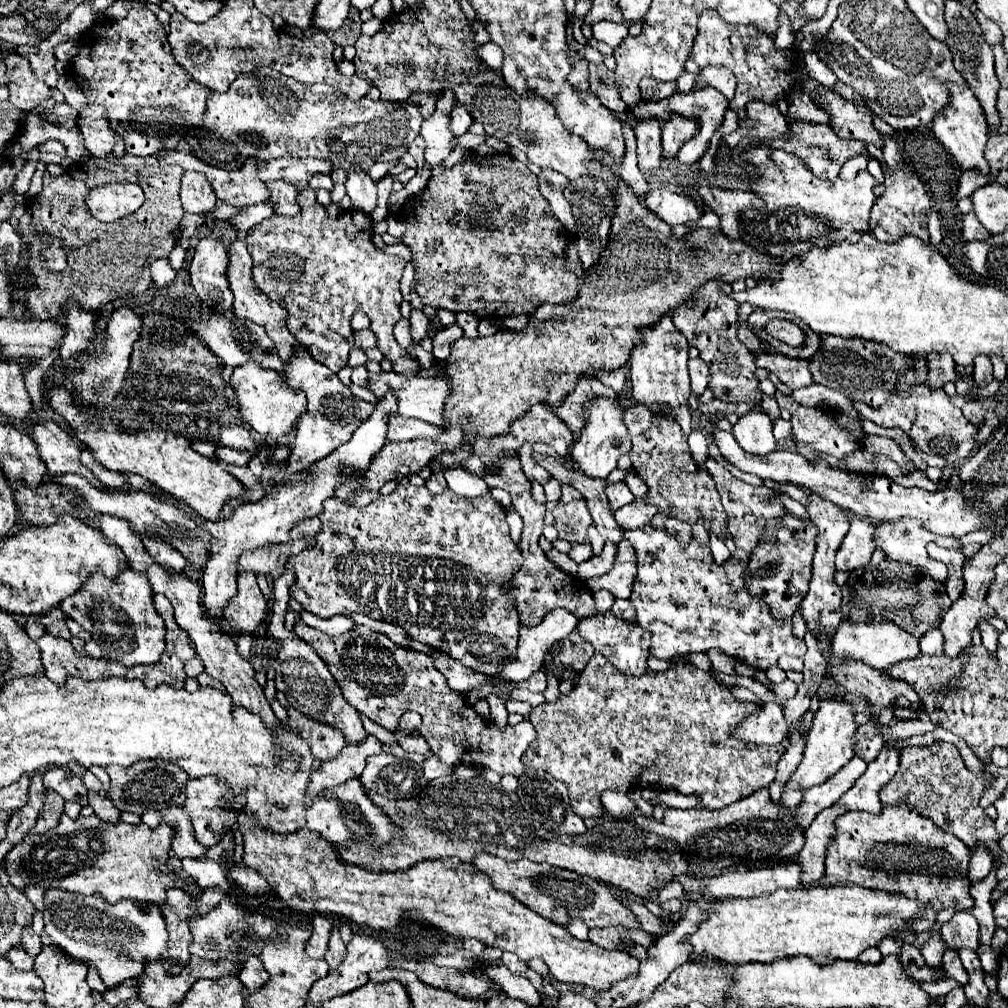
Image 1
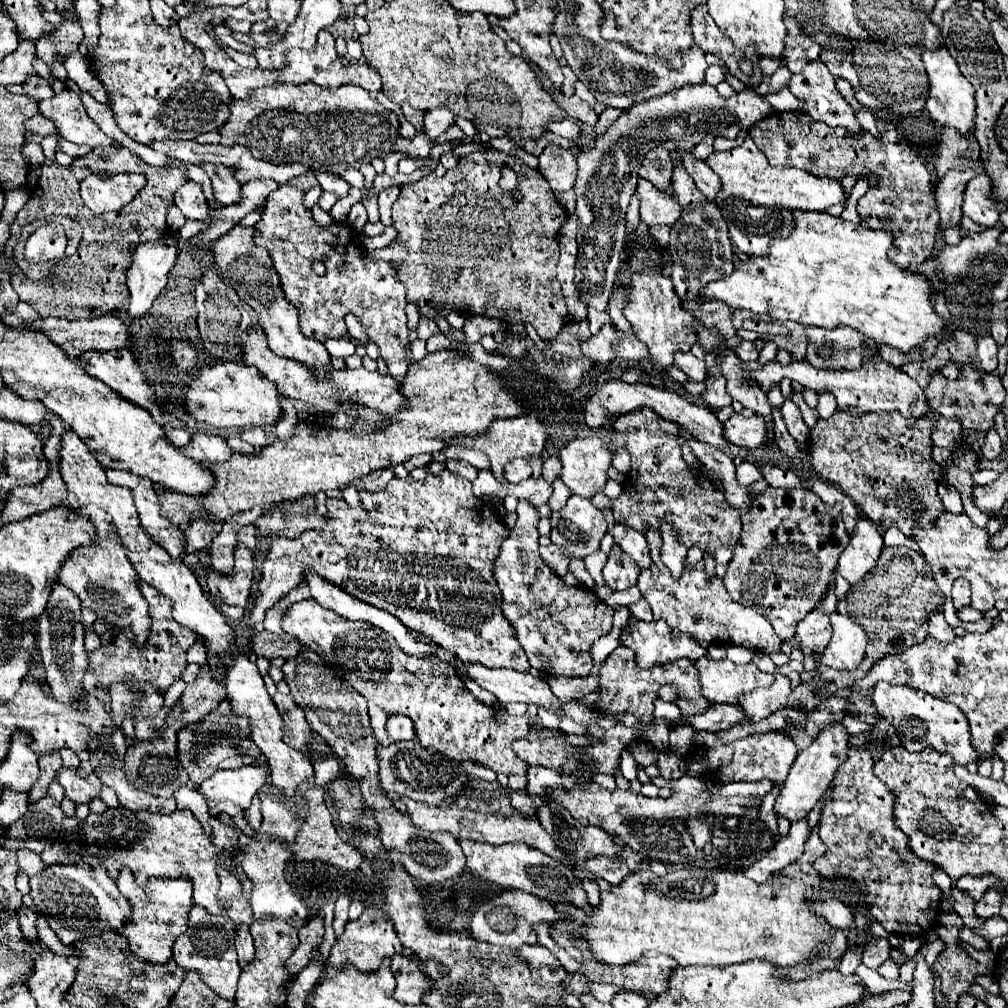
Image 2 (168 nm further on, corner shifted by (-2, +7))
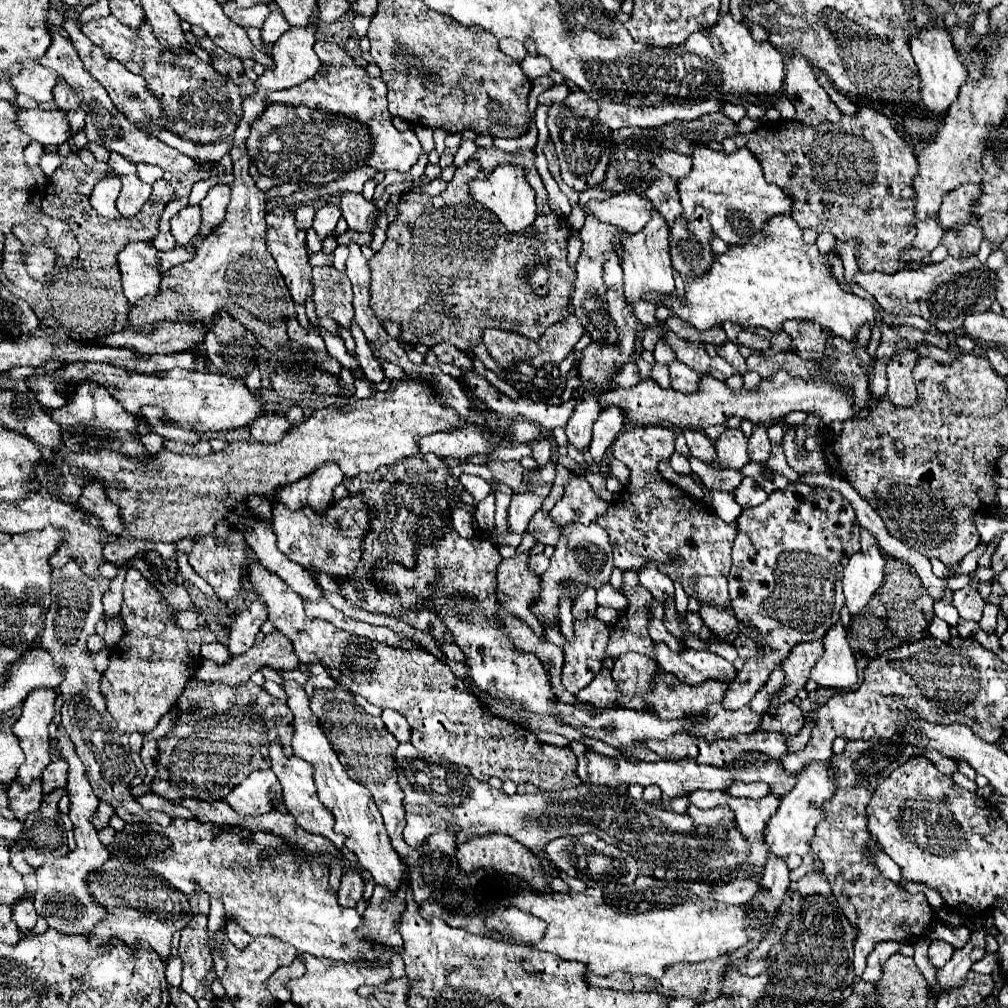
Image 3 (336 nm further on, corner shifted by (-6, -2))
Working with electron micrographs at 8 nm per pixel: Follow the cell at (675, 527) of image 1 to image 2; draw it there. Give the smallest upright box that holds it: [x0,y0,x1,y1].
[661,526,687,580]

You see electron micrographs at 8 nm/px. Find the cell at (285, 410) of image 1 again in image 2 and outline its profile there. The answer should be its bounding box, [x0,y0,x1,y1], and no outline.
[181,362,281,428]

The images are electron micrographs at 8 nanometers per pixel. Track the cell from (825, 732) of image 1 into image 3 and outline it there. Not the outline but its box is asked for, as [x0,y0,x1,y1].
[765,763,837,857]

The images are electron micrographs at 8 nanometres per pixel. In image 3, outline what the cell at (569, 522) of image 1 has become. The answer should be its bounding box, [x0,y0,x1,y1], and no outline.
[531,521,613,647]

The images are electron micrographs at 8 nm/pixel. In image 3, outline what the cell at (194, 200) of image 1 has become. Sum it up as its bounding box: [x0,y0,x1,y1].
[171,205,201,247]

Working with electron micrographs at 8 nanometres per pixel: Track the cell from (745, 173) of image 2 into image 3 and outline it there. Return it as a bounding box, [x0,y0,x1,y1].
[677,147,791,243]

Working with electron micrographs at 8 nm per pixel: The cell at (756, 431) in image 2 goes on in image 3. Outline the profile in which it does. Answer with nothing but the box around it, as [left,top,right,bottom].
[715,429,749,469]

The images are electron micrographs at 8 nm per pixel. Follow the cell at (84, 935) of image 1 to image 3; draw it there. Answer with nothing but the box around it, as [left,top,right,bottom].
[33,733,109,935]

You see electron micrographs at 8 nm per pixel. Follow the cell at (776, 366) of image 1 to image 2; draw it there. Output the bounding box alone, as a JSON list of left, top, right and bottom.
[735,342,759,362]

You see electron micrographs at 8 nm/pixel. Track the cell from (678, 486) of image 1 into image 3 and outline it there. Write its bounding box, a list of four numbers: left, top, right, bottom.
[597,427,739,607]

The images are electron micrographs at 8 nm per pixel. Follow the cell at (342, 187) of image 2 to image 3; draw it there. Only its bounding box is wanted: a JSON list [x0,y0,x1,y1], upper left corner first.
[339,193,375,231]

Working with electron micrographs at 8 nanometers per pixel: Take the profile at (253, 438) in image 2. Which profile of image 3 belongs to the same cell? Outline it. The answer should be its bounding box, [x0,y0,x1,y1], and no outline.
[251,413,289,443]

